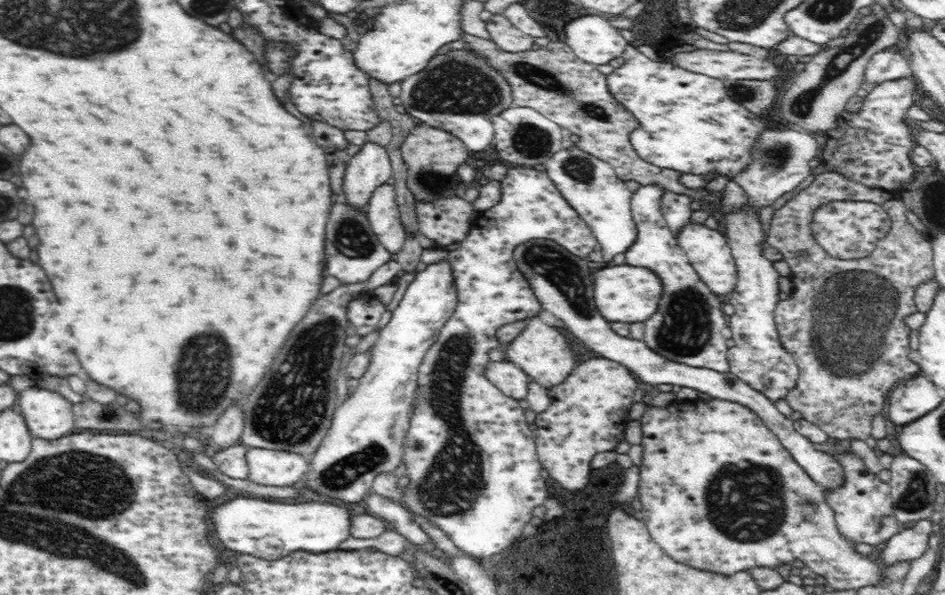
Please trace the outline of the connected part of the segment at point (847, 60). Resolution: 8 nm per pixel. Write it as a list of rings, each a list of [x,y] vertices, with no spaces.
[[[877,5],[871,9],[872,13],[863,16],[857,26],[845,35],[841,46],[825,48],[805,59],[804,69],[796,74],[792,86],[780,100],[779,109],[784,124],[797,125],[799,130],[810,134],[832,128],[850,97],[864,92],[865,66],[870,57],[875,52],[903,43],[899,28],[890,22],[885,10]]]

